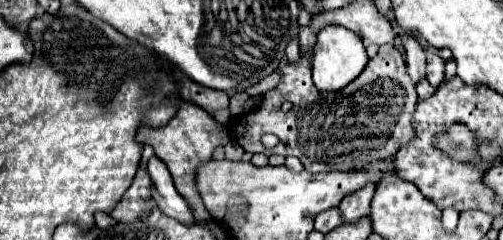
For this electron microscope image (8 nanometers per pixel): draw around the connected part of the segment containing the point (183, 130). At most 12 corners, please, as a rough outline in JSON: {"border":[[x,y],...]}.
{"border":[[182,101],[160,129],[136,141],[154,147],[200,221],[214,221],[196,193],[196,169],[228,133],[202,107]]}

